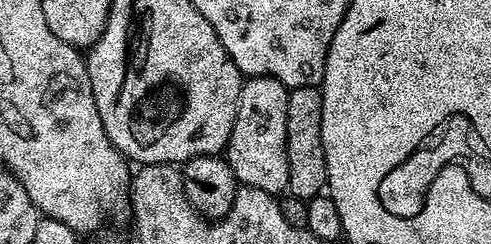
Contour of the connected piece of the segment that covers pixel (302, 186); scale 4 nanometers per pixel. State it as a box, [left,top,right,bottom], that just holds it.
[287,85,327,202]

